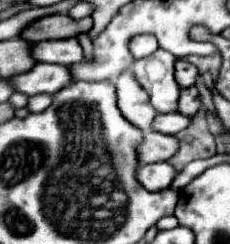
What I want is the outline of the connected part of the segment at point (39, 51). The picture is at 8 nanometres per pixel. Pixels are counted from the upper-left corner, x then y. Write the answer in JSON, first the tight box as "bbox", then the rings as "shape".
{"bbox":[32,37,84,65],"shape":[[[76,37],[34,43],[32,57],[38,63],[58,63],[58,65],[72,65],[72,63],[78,63],[84,59],[82,47]]]}

